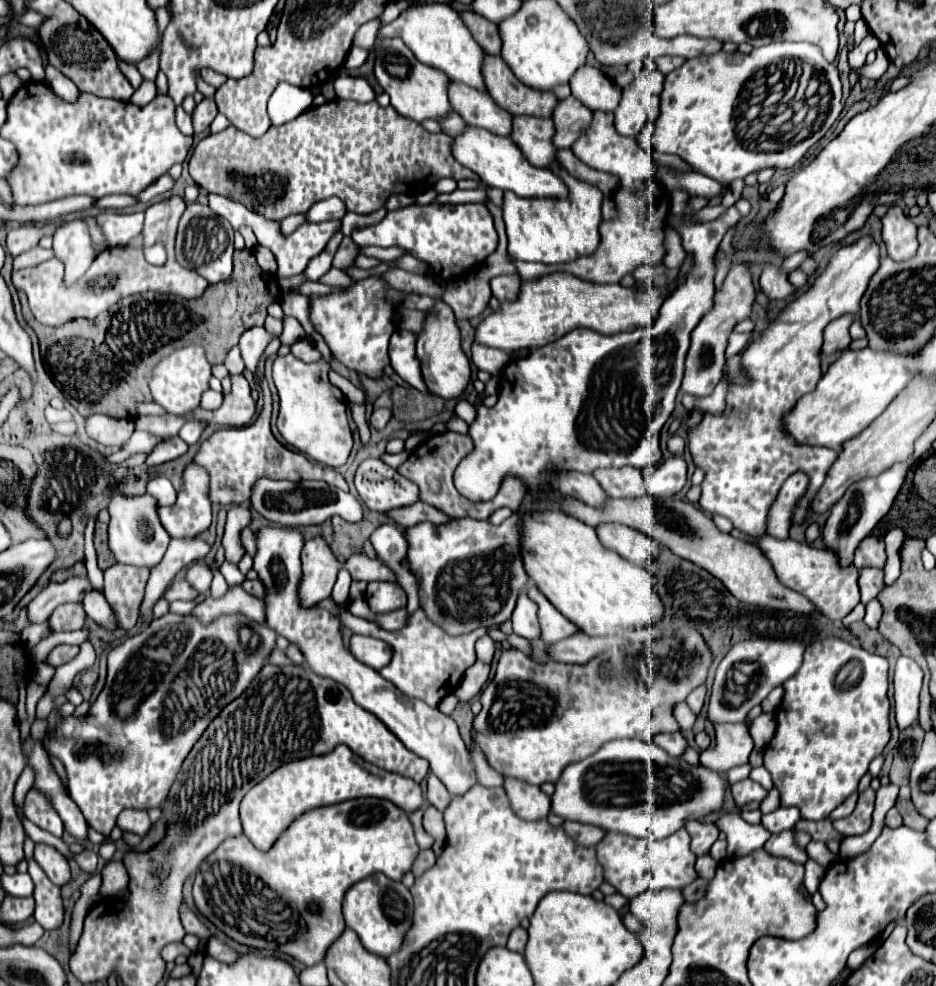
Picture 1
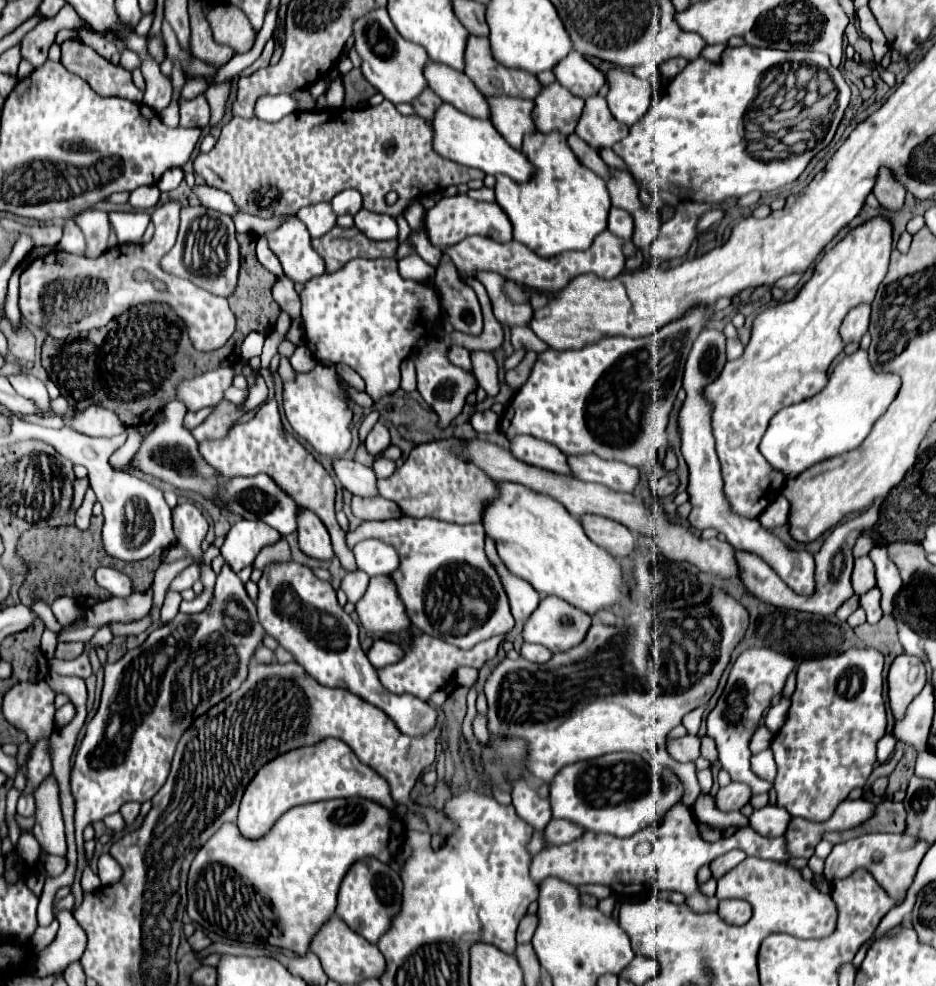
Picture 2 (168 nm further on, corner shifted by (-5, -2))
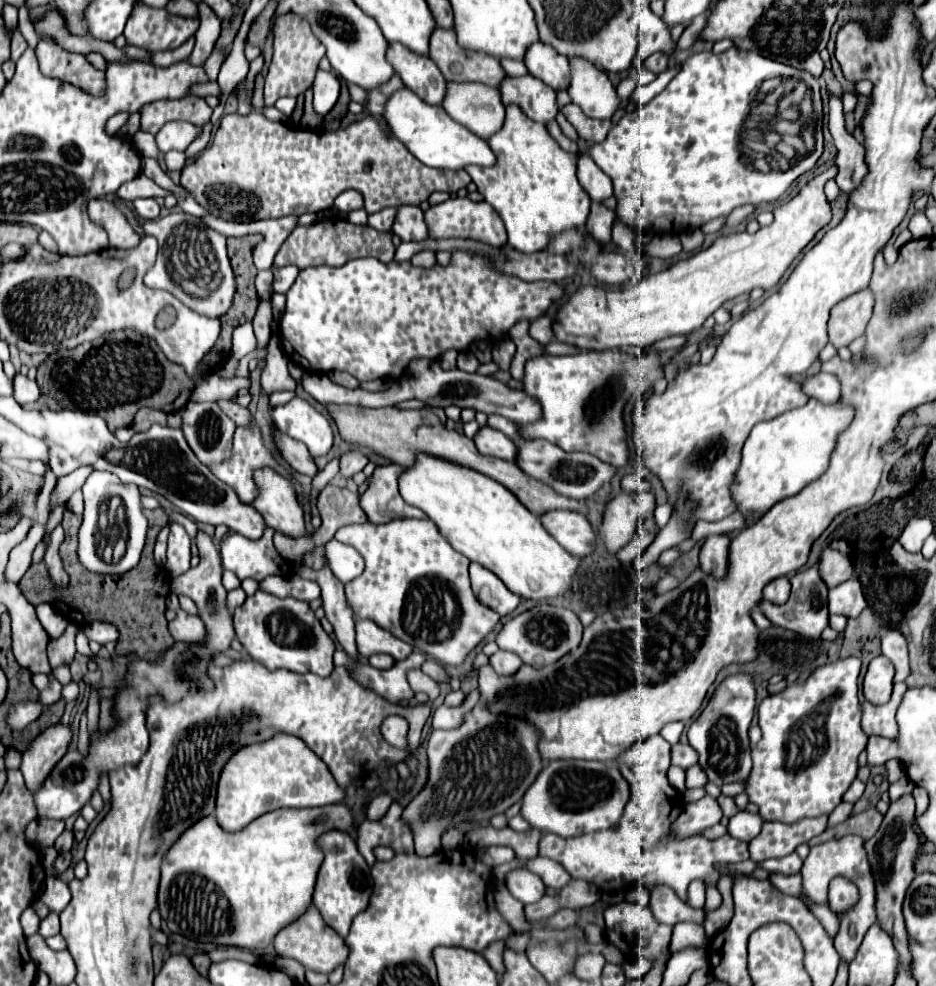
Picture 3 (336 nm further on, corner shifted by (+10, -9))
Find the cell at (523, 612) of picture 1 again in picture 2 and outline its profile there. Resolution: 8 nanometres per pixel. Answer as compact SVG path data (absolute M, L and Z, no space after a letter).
M489 536L485 538L485 552L487 552L487 558L493 562L493 566L497 568L497 572L505 584L513 618L517 622L525 624L529 620L531 612L535 612L535 608L539 606L539 594L535 592L535 588L531 588L531 584L513 576L511 572L507 572L507 568L503 566L503 562L499 560L499 556L495 552L495 542Z

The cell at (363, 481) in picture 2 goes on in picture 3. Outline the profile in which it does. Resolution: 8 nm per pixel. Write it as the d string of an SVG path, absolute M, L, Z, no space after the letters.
M274 427L272 437L274 437L274 443L276 443L280 455L290 463L290 467L294 471L304 473L304 475L310 475L310 477L314 477L318 473L318 469L314 465L314 459L310 457L310 453L304 447L304 443L298 443L296 439L280 433L276 427Z

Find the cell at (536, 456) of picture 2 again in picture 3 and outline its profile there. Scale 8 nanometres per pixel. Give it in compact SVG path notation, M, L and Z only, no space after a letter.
M480 427L478 433L474 435L474 443L478 451L484 455L492 455L504 461L514 461L516 459L516 445L500 431L490 429L490 427Z

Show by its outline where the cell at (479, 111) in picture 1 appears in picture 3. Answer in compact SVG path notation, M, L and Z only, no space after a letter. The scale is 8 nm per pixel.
M390 43L388 61L392 63L394 71L402 77L404 85L412 89L422 101L430 105L442 103L446 83L440 69L430 57L416 55L414 51L408 51L408 47L404 47L402 43Z

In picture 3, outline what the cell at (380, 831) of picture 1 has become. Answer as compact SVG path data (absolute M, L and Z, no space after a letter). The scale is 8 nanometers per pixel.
M324 805L312 809L276 809L260 815L248 823L248 827L228 833L216 823L214 815L200 819L184 831L184 835L168 849L160 867L160 891L158 891L158 911L172 933L184 935L194 941L212 945L234 945L250 951L262 951L272 945L276 933L288 923L298 919L312 903L312 891L322 851L314 843L316 837L330 829L344 829L356 837L352 827L352 813L348 807Z

